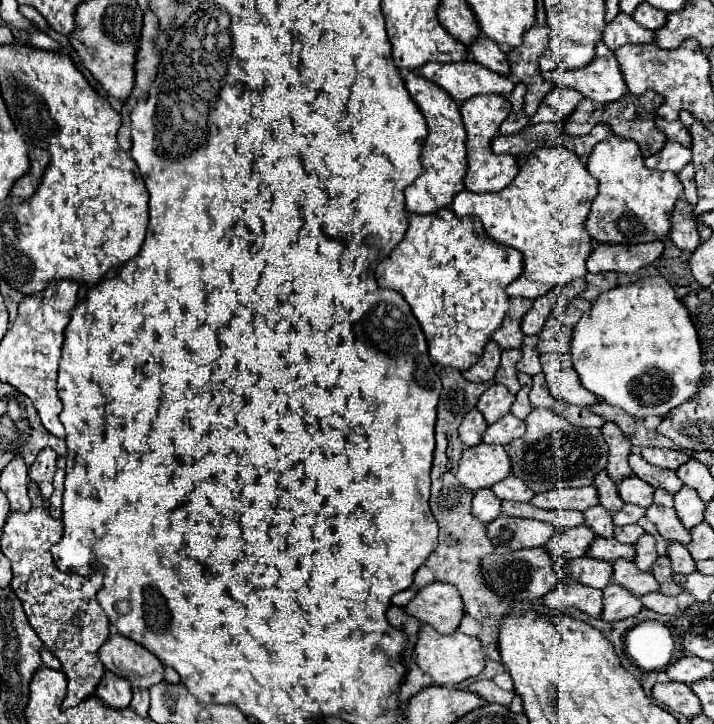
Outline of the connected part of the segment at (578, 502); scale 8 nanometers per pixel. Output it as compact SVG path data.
M579 487L579 489L551 489L547 493L539 493L531 499L531 505L541 509L577 509L585 511L591 505L597 505L599 499L595 499L595 487Z

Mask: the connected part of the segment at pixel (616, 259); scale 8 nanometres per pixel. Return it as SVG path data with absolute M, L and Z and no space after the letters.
M651 241L651 243L639 243L635 247L627 247L625 243L599 243L589 259L587 259L587 271L589 273L603 273L603 271L615 271L615 273L635 273L637 269L653 263L663 253L663 241Z

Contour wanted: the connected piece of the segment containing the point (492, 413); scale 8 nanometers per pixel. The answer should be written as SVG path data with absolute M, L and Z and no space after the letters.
M493 383L477 401L477 409L483 413L485 421L491 425L499 417L505 417L509 413L509 407L513 401L515 401L515 395L511 395L511 391L507 391L507 387Z

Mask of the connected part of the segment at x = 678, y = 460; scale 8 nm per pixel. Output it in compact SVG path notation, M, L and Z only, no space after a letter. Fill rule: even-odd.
M643 447L641 455L649 463L653 463L657 467L665 467L665 469L677 469L679 465L689 461L689 455L685 455L681 451L675 451L675 449L651 449L651 447Z

